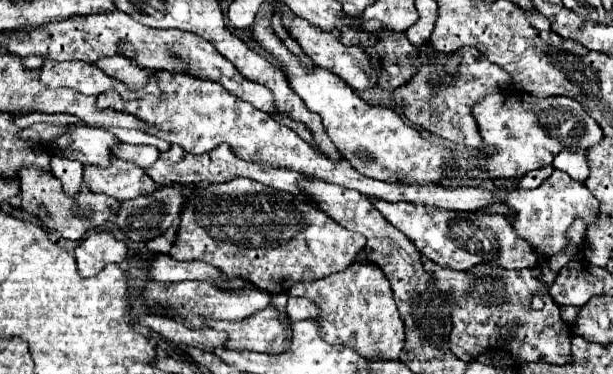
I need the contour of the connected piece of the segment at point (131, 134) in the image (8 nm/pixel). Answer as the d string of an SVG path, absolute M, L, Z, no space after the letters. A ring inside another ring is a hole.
M105 127L105 131L113 133L119 141L123 143L133 143L133 145L153 145L157 149L167 149L167 141L155 137L155 135L149 135L149 133L143 133L139 129L121 129L121 127Z

